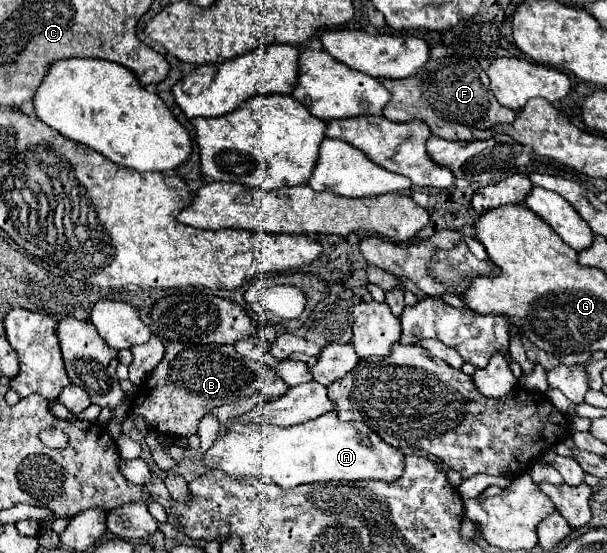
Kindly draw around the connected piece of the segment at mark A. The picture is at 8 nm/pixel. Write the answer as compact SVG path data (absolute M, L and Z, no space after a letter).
M337 412L319 416L305 424L281 428L275 424L233 422L229 432L219 436L205 452L207 468L223 470L233 478L265 478L289 490L309 482L331 480L397 480L403 472L403 454L383 442L361 422L341 422Z

